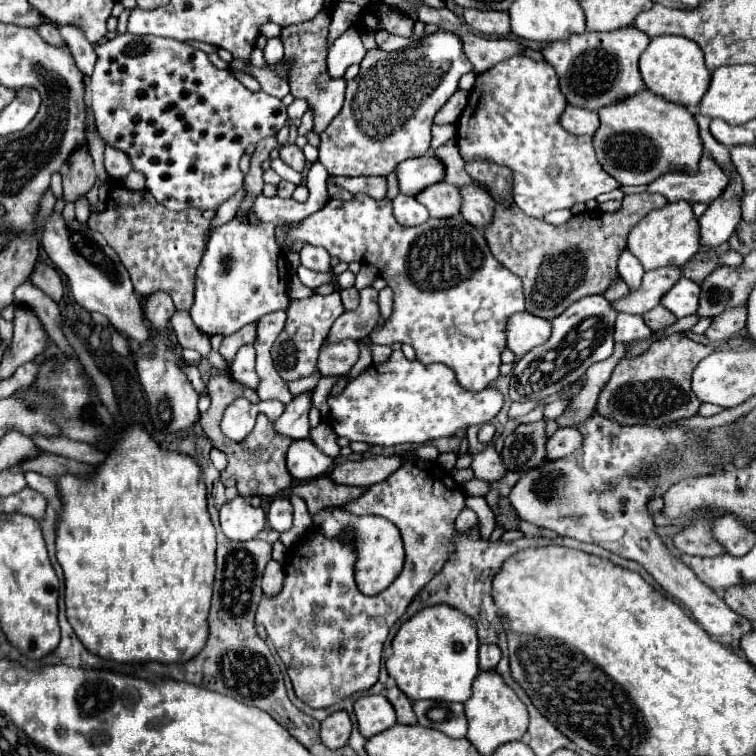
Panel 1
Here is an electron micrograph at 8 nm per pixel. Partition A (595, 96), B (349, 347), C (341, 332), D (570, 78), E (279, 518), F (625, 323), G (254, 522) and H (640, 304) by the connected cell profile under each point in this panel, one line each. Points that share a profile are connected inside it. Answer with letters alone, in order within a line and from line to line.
A D
B
C
E
F
G
H

